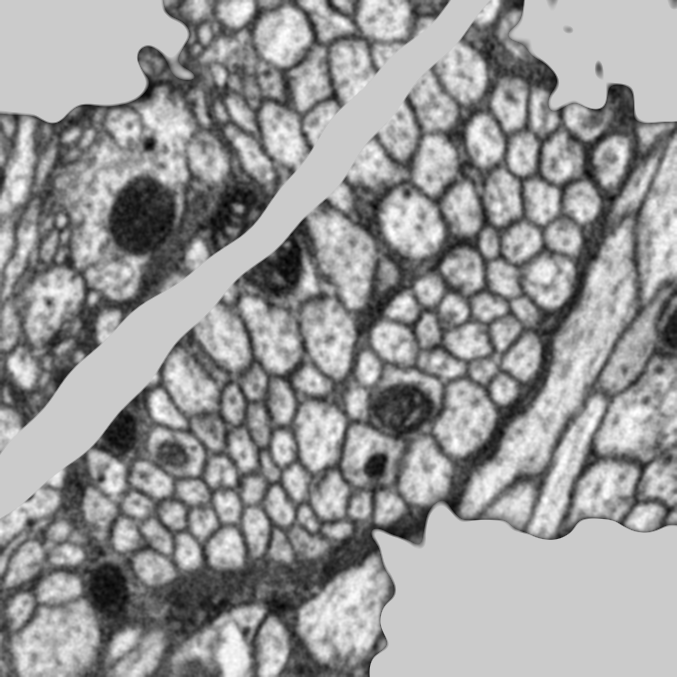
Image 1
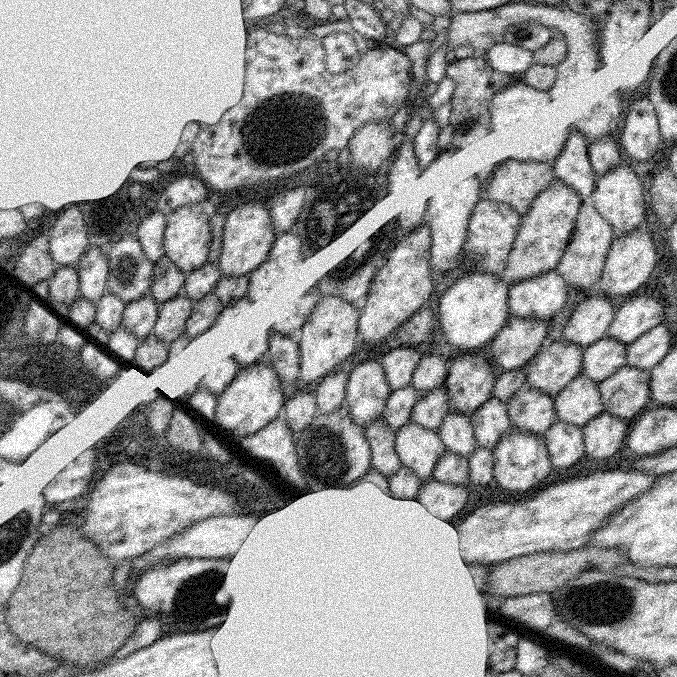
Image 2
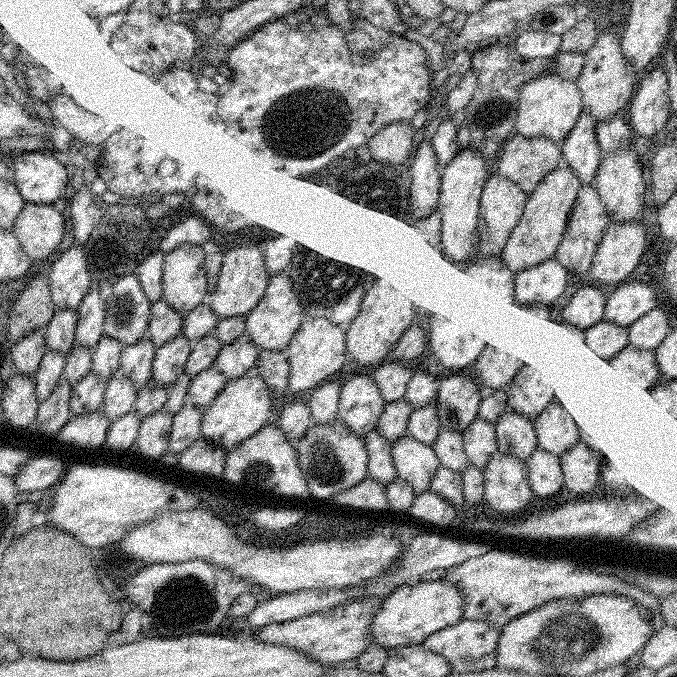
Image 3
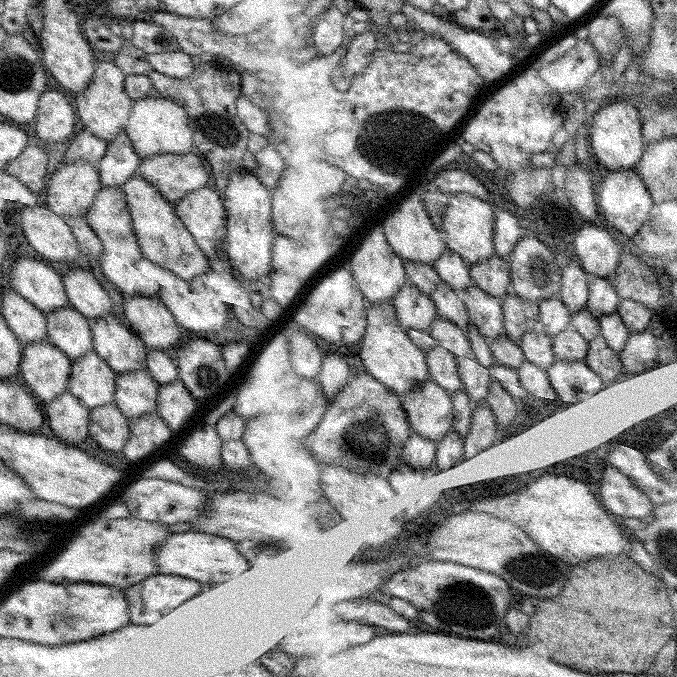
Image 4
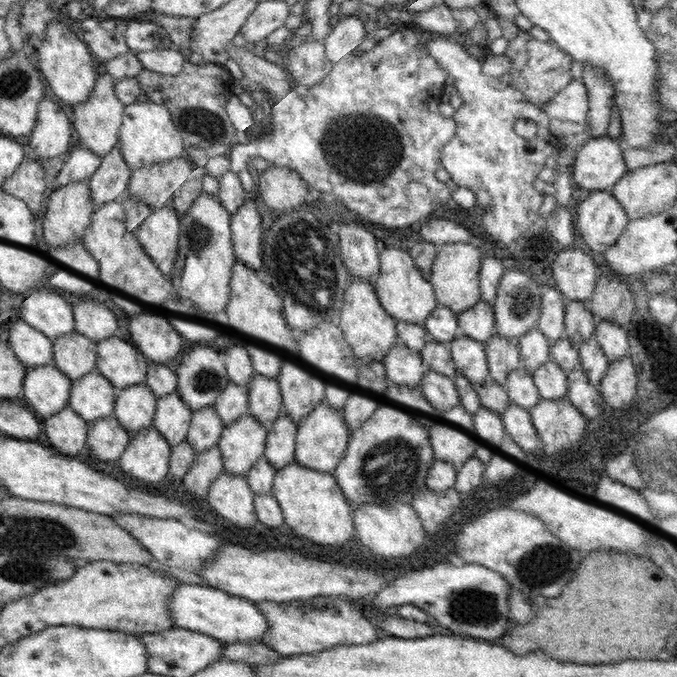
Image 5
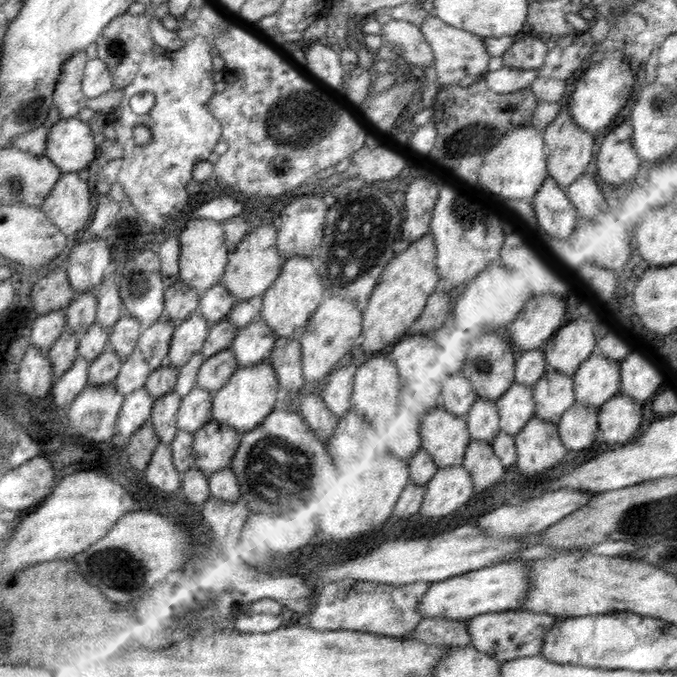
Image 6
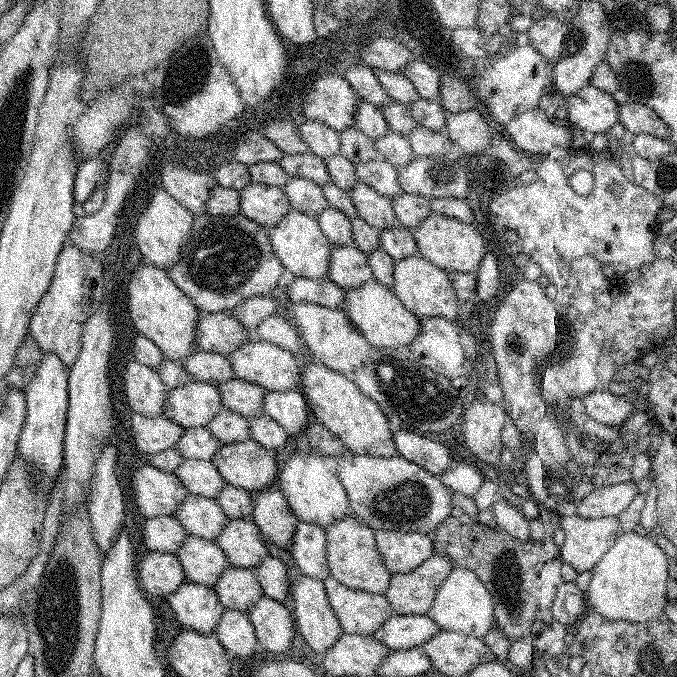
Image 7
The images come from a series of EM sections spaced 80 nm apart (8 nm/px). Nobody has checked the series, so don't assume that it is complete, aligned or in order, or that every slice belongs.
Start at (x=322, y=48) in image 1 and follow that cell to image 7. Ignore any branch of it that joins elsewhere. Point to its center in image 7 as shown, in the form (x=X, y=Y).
(x=413, y=593)

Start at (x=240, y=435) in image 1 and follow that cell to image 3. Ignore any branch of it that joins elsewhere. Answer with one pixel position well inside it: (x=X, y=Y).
(x=170, y=359)

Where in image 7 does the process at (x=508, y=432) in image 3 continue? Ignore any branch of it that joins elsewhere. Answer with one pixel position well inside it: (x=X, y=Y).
(x=204, y=518)

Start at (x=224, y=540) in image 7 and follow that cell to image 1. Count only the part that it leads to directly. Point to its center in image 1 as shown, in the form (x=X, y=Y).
(x=502, y=201)

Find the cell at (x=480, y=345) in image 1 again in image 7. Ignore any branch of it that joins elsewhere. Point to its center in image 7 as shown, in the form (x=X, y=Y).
(x=196, y=404)

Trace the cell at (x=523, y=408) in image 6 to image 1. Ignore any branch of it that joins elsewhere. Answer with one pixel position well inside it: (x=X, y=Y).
(x=501, y=278)

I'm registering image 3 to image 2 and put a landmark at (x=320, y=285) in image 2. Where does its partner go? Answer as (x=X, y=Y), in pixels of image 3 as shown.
(x=305, y=301)

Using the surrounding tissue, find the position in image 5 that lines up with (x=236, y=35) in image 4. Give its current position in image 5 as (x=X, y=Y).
(x=227, y=33)

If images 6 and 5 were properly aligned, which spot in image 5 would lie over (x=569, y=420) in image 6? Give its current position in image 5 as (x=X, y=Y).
(x=117, y=438)

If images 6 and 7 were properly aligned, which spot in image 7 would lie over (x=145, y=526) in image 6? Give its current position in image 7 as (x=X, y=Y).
(x=216, y=121)

